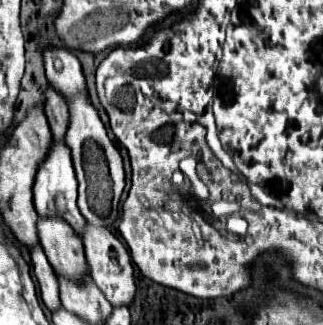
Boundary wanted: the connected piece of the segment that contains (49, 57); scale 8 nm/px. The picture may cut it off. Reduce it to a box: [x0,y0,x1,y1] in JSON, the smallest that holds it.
[43,45,87,99]

